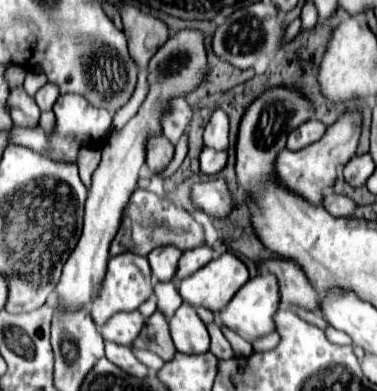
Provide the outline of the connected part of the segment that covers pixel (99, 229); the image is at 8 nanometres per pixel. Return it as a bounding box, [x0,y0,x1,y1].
[56,29,208,309]

